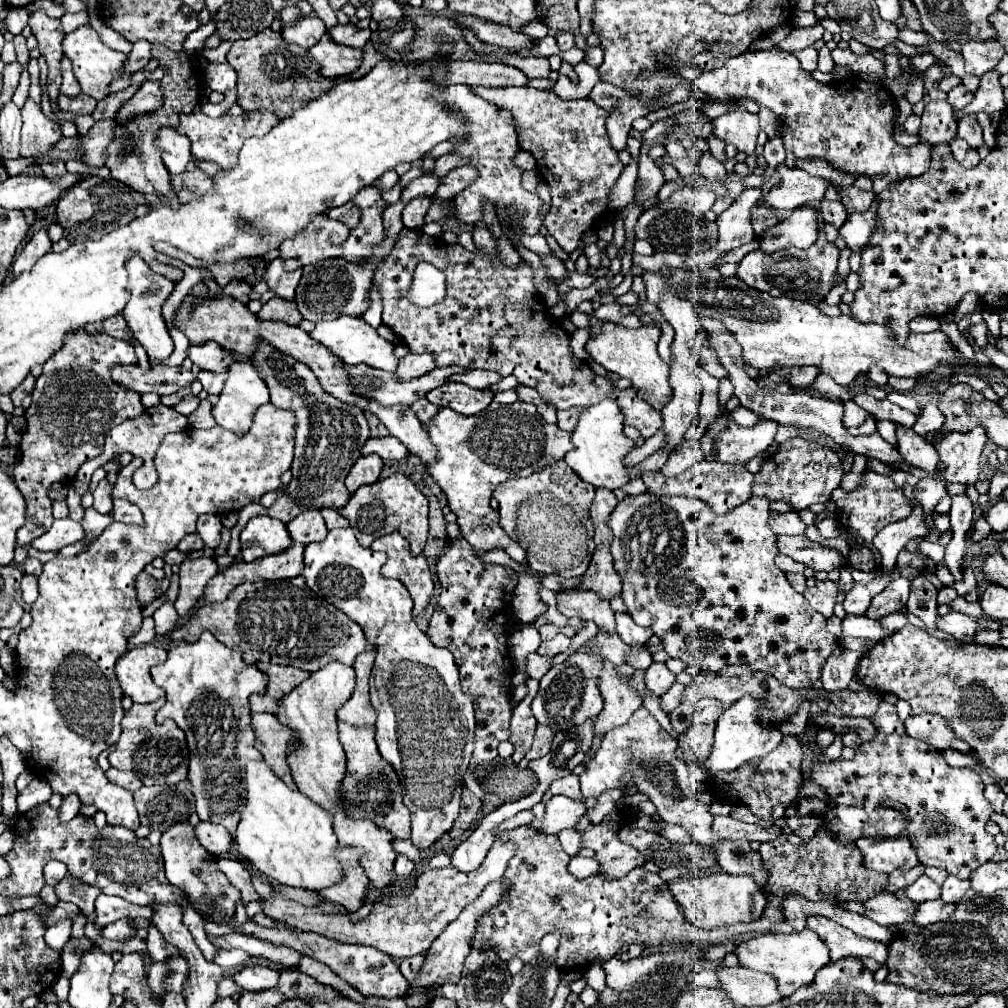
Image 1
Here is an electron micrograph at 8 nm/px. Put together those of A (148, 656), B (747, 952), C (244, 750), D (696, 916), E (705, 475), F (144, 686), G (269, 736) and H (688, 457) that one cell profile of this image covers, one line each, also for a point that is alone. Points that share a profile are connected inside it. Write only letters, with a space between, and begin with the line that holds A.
A F
B
C
D
E
G
H

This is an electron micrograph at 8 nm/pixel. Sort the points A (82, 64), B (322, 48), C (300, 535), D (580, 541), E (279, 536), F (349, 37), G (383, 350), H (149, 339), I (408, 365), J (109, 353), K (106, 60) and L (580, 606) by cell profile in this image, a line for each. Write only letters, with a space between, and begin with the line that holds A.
A K
B
C
D
E
F
G
H
I
J
L

